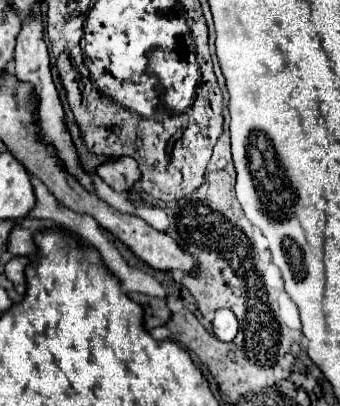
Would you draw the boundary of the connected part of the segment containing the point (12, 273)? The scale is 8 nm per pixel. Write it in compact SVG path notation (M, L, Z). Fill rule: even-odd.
M16 256L16 258L8 260L6 266L4 266L4 274L6 274L6 278L14 284L14 288L16 288L20 294L26 292L26 290L24 290L24 288L26 288L24 268L26 268L28 262L30 262L30 258L26 258L26 256Z

